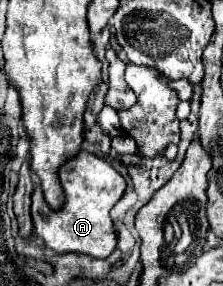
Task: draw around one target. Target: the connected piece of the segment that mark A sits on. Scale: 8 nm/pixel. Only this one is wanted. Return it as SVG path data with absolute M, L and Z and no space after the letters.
M80 151L60 169L60 183L66 193L64 211L52 211L44 197L40 185L34 187L32 195L32 221L36 223L36 235L44 245L56 253L86 253L92 257L106 259L118 243L118 233L110 217L112 207L120 201L126 189L124 177L104 159Z

